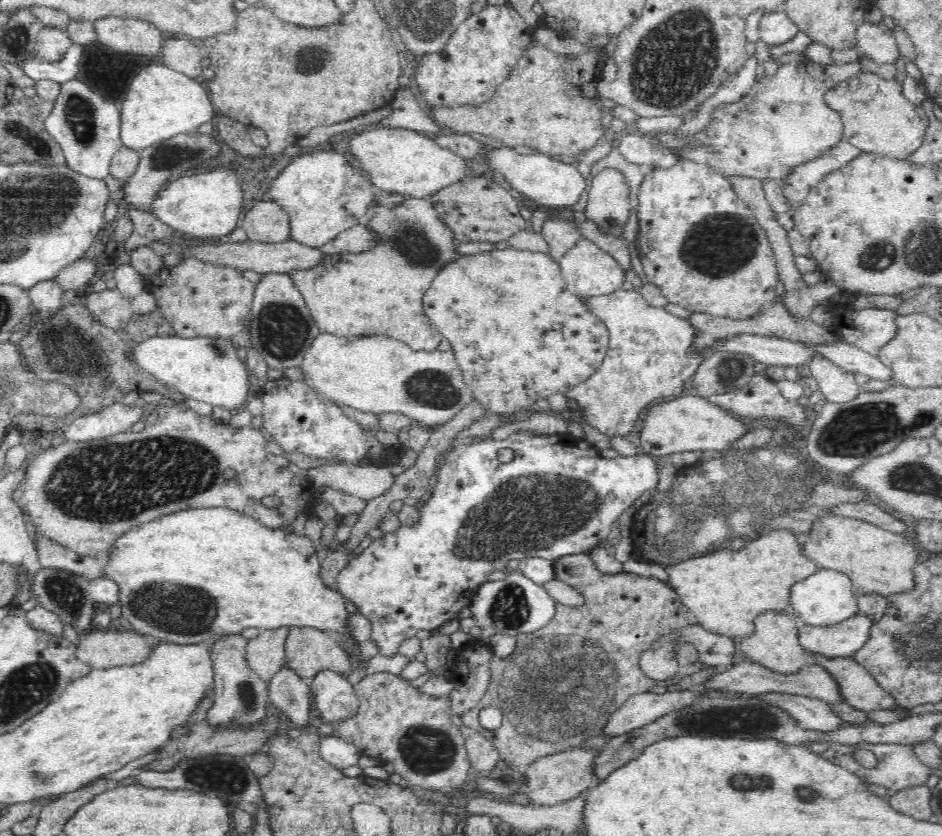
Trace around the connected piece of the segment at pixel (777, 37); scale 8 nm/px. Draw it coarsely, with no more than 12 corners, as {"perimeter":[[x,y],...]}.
{"perimeter":[[783,9],[764,13],[759,38],[780,46],[799,31]]}

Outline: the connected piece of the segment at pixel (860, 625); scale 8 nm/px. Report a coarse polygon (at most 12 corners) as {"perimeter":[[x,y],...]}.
{"perimeter":[[862,611],[836,624],[798,628],[808,653],[850,657],[876,620]]}

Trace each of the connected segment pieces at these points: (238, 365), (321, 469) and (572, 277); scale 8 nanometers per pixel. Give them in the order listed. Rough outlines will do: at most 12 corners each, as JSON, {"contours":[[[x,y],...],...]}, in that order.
{"contours":[[[163,334],[132,359],[186,398],[235,412],[249,370],[230,339]],[[334,462],[306,468],[315,486],[360,498],[380,496],[394,476],[388,466]],[[582,236],[556,261],[569,292],[610,294],[622,265]]]}

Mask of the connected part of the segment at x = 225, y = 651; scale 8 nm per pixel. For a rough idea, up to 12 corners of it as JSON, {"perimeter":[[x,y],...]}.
{"perimeter":[[242,634],[207,645],[212,727],[261,719],[269,690],[245,659]]}

